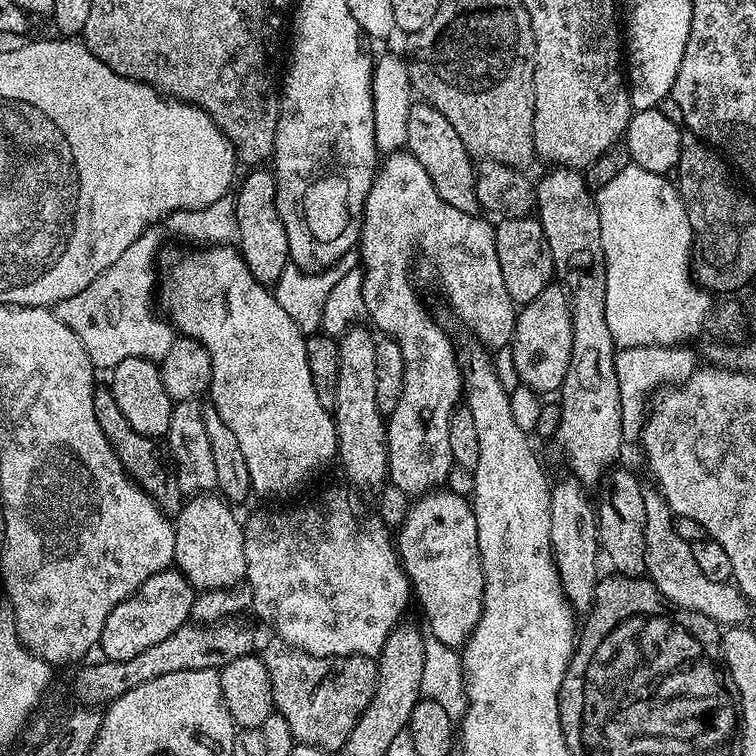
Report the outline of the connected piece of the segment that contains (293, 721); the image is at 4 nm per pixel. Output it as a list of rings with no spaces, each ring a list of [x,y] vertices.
[[[272,638],[272,641],[265,646],[264,652],[262,651],[262,659],[266,666],[266,670],[270,674],[270,682],[272,683],[272,702],[275,711],[281,712],[286,718],[286,722],[289,723],[290,730],[292,731],[293,741],[298,744],[318,746],[325,754],[335,754],[342,746],[342,742],[346,742],[346,738],[350,738],[350,730],[354,730],[358,718],[362,718],[366,706],[370,706],[370,698],[374,698],[376,679],[380,673],[377,661],[370,656],[315,656],[309,652],[303,652],[302,649],[296,648],[293,644],[288,644],[285,640],[279,638]]]

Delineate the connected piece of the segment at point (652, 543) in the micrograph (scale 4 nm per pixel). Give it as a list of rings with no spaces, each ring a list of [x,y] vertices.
[[[655,487],[644,490],[646,502],[646,573],[647,579],[672,604],[698,614],[706,614],[718,626],[740,626],[750,611],[748,599],[735,586],[722,582],[710,582],[694,562],[694,554],[689,541],[683,540],[676,533],[676,521],[663,496]]]

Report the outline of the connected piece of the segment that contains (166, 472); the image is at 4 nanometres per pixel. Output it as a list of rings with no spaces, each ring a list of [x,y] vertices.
[[[97,387],[94,394],[94,418],[98,418],[98,426],[102,426],[102,434],[106,434],[106,442],[110,442],[118,462],[122,462],[129,478],[164,511],[165,516],[176,517],[180,513],[182,493],[173,465],[162,451],[161,441],[146,434],[138,434],[138,430],[134,430],[134,426],[126,422],[122,410],[118,410],[118,402],[114,402],[111,387]]]

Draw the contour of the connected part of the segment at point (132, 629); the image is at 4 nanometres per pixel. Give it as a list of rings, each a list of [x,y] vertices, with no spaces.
[[[176,568],[155,572],[139,590],[128,596],[110,612],[100,635],[99,649],[103,657],[110,660],[126,661],[140,654],[147,647],[154,646],[168,638],[174,630],[189,621],[196,590]]]

